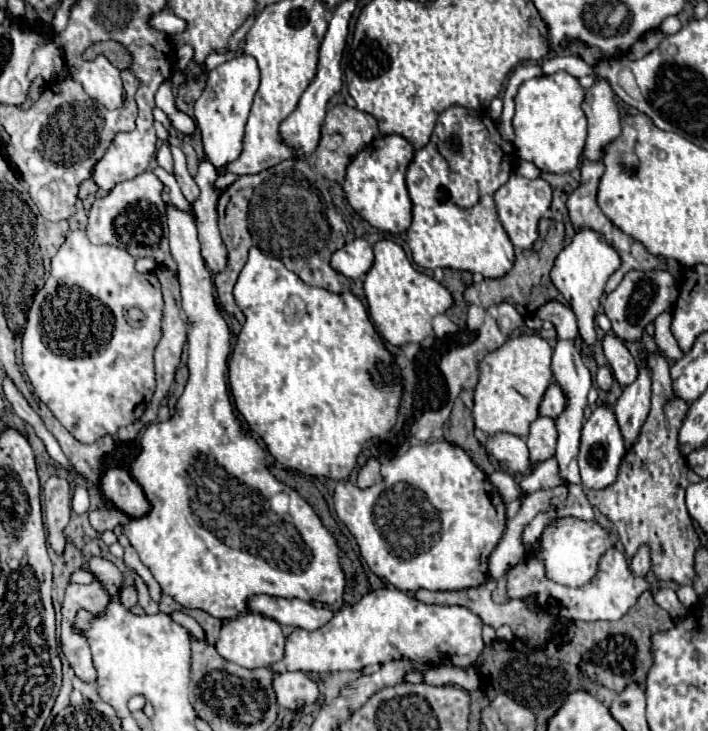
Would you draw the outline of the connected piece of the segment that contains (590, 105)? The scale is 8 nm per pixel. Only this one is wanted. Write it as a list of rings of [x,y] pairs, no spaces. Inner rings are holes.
[[[600,80],[590,90],[586,90],[582,110],[588,118],[584,158],[600,162],[606,144],[620,136],[620,112],[614,102],[614,92],[606,80]]]

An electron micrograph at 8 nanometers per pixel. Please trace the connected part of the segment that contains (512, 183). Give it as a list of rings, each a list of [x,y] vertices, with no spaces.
[[[514,172],[510,176],[510,180],[502,188],[496,190],[494,202],[496,202],[496,208],[498,208],[498,218],[504,226],[504,230],[508,232],[514,248],[518,248],[518,250],[532,248],[532,244],[538,238],[538,222],[544,216],[544,212],[550,208],[550,202],[552,202],[550,184],[542,178],[528,180],[528,178],[520,176],[518,172]]]

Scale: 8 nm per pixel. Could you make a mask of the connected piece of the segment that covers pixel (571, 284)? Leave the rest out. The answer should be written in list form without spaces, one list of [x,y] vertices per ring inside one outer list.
[[[592,228],[576,230],[568,248],[564,248],[554,262],[552,282],[560,290],[560,294],[570,302],[570,306],[578,318],[578,330],[584,340],[586,354],[592,354],[592,342],[596,338],[594,316],[596,316],[596,308],[600,304],[600,298],[604,294],[604,286],[606,286],[608,278],[620,266],[622,266],[622,260],[618,256],[618,250],[602,236],[602,232],[594,232]]]

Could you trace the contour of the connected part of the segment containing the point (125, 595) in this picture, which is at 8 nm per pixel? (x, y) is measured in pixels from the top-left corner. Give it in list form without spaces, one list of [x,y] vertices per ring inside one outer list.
[[[124,586],[120,590],[120,602],[126,606],[126,608],[132,608],[136,602],[138,602],[138,592],[134,586]]]

